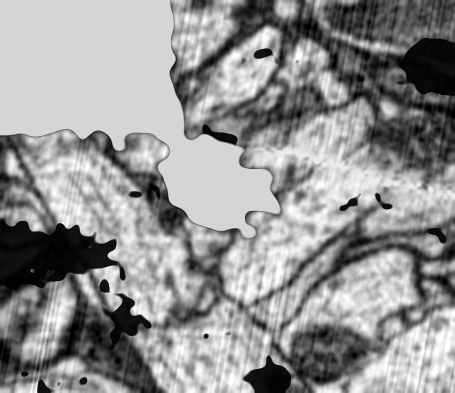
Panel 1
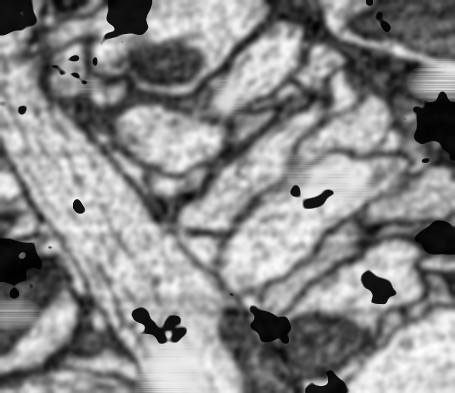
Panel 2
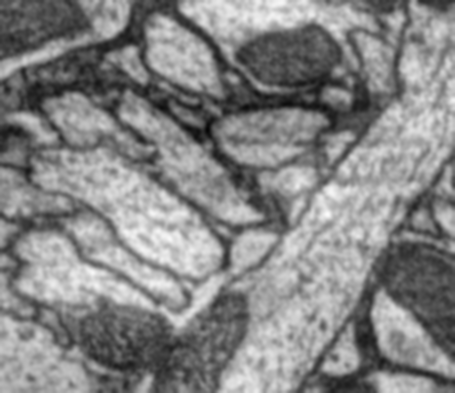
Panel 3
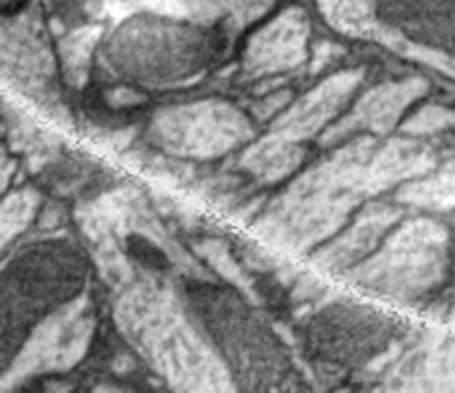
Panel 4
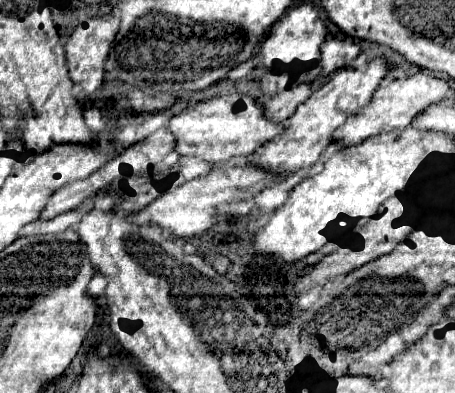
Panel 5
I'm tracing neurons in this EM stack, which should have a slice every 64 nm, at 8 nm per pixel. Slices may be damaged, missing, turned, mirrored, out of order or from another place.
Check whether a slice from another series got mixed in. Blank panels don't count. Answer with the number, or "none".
none

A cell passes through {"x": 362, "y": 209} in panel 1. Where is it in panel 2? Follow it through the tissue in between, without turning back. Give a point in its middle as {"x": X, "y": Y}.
{"x": 284, "y": 226}

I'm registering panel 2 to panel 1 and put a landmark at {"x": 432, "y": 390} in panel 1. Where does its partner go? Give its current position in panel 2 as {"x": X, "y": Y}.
{"x": 421, "y": 387}

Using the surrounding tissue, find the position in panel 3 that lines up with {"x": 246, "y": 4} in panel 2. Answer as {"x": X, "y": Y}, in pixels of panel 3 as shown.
{"x": 208, "y": 4}

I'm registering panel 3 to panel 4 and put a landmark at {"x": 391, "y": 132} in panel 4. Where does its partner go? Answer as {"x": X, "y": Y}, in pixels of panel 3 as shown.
{"x": 57, "y": 135}

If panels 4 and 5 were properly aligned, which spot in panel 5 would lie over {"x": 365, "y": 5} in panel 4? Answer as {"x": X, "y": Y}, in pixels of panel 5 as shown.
{"x": 371, "y": 8}

